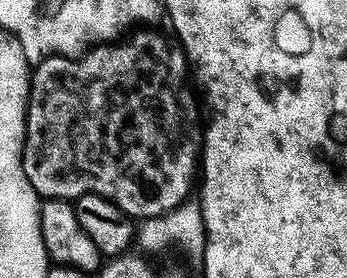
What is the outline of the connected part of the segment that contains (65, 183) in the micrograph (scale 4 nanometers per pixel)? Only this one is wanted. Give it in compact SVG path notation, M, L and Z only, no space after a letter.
M139 30L118 42L100 44L83 53L81 58L51 56L32 71L31 93L27 99L27 137L23 143L23 169L25 178L29 178L39 197L74 201L92 192L101 198L109 198L109 202L113 202L132 218L161 216L164 212L176 208L178 204L184 203L188 197L187 187L191 184L191 171L194 168L196 171L197 161L201 156L201 124L198 124L200 101L189 83L189 65L182 48L170 35L162 36L159 32L151 31L155 30Z

